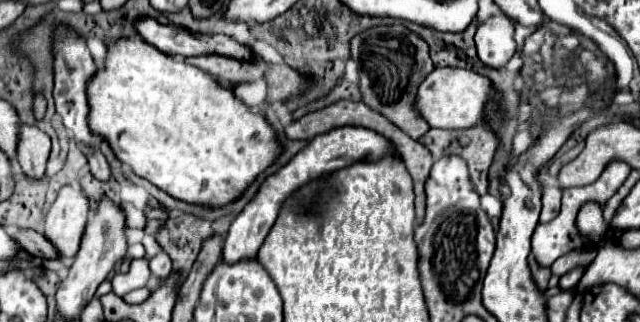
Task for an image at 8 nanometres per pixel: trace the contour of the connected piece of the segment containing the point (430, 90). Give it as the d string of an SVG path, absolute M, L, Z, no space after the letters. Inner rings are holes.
M434 68L418 88L414 110L430 126L438 128L468 128L474 124L484 124L484 104L488 98L498 98L500 94L492 88L492 82L472 70L462 68Z

